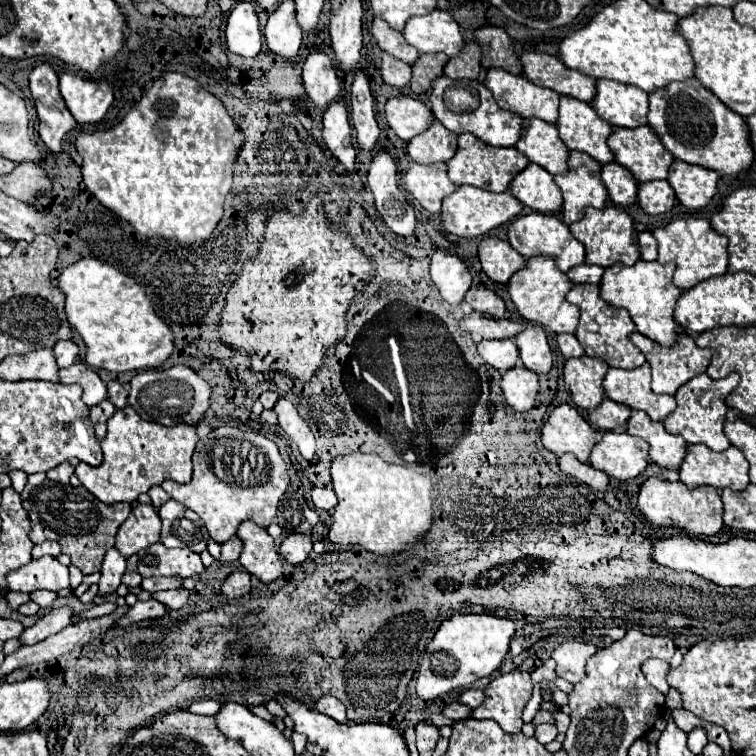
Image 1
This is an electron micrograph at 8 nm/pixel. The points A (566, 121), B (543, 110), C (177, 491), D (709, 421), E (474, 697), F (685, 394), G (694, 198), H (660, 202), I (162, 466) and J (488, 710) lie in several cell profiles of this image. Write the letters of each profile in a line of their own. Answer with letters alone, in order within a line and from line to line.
A
B
C
D F
E
G
H
I
J

